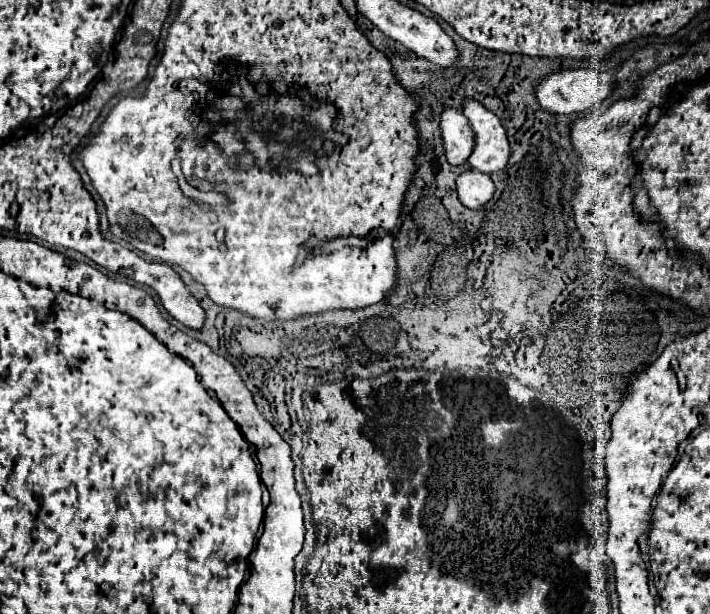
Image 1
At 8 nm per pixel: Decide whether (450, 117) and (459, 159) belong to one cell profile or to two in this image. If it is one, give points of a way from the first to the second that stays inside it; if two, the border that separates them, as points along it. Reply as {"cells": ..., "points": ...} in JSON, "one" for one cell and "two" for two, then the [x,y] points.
{"cells":"one","points":[[462,154]]}

